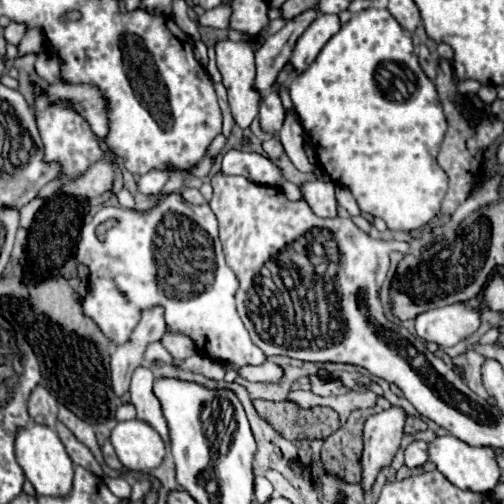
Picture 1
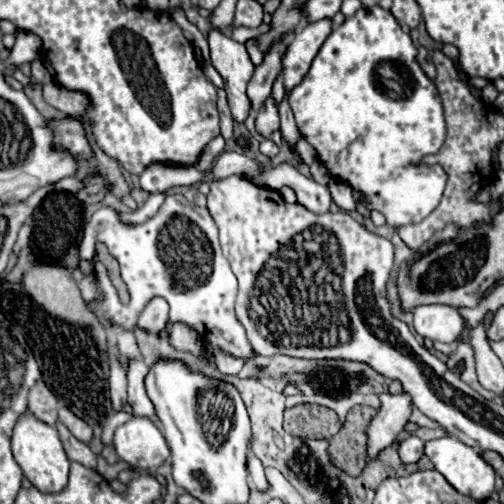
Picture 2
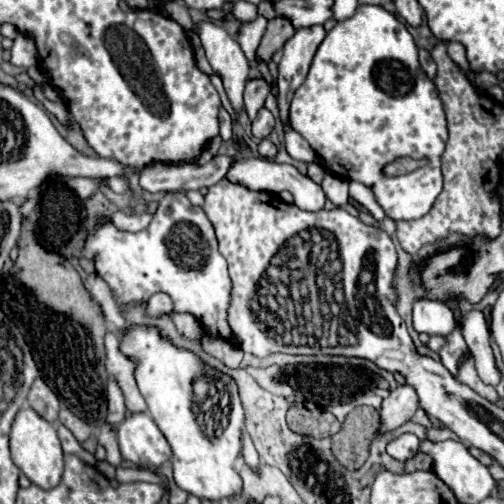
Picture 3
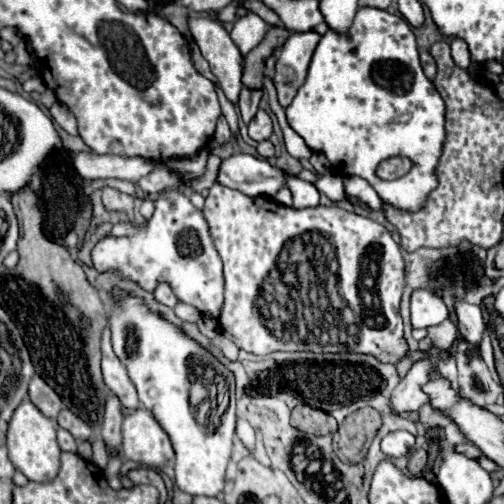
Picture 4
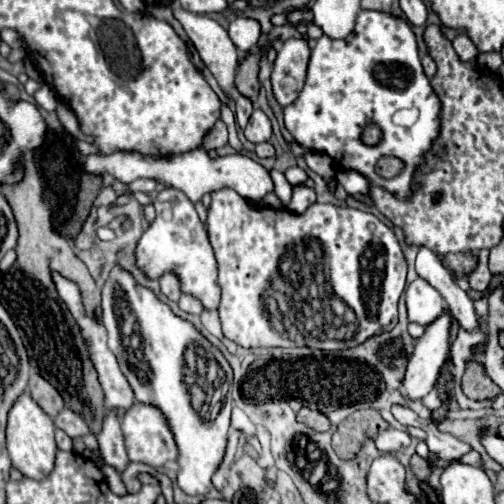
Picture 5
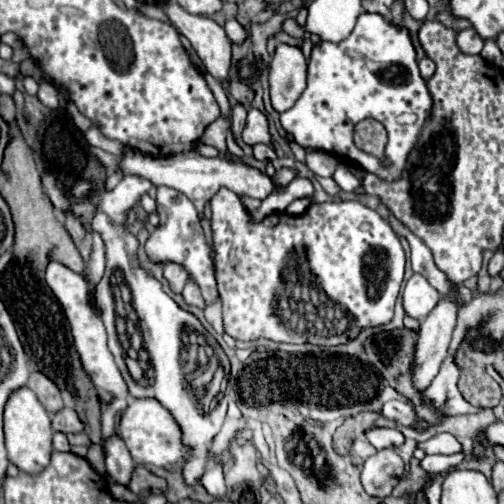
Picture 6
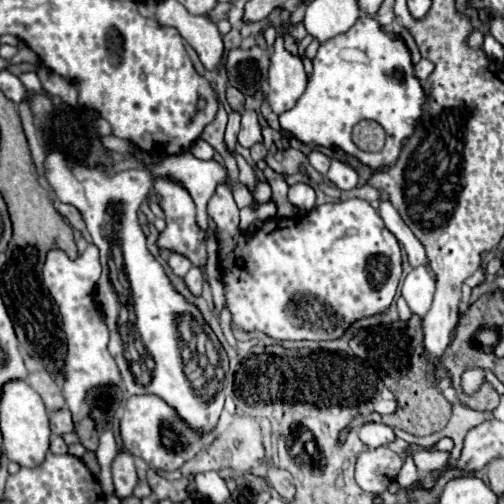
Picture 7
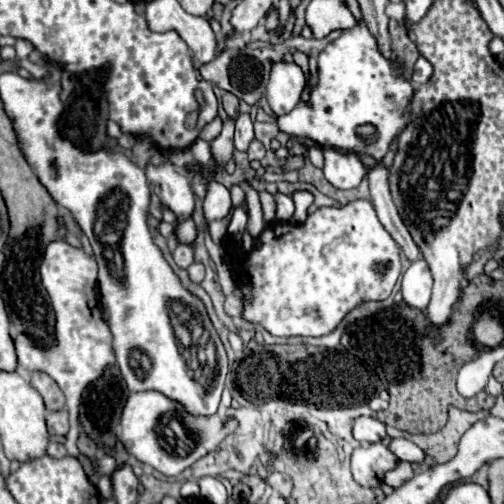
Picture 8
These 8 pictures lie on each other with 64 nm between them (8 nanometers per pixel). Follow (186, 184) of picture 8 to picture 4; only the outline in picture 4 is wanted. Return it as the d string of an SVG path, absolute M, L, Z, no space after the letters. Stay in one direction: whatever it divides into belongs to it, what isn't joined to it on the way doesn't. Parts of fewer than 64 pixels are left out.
M176 188L160 192L154 216L138 234L102 238L92 250L92 262L98 270L118 270L122 276L140 282L144 290L154 290L160 282L168 282L180 302L188 302L212 318L220 316L224 304L222 260L210 238L204 214Z

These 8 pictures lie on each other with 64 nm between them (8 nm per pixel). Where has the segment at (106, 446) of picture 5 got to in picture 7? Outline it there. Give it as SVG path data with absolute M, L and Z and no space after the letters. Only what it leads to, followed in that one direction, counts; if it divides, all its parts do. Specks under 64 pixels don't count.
M118 452L118 456L112 462L112 478L116 496L120 500L132 496L132 490L136 486L136 468L132 462L132 456L128 452Z

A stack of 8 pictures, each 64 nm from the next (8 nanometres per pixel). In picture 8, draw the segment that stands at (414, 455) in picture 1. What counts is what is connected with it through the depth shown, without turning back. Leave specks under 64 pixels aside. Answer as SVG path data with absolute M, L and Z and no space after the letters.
M358 416L352 422L352 434L358 442L380 442L386 438L384 424L374 416Z

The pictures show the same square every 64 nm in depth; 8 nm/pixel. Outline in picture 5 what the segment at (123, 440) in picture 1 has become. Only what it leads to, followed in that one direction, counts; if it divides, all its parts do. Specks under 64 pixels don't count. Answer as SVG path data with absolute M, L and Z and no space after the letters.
M134 402L132 408L126 410L120 426L122 426L128 458L132 462L144 462L144 464L148 464L152 468L160 468L168 460L176 460L178 458L178 448L176 448L174 436L172 436L170 428L168 428L168 422L164 420L164 414L156 406Z

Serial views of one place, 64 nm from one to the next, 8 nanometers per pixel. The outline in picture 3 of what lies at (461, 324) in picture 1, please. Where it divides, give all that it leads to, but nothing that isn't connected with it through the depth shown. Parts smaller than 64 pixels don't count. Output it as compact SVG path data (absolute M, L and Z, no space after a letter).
M416 298L414 300L414 328L426 334L448 334L456 326L452 310L440 300Z

